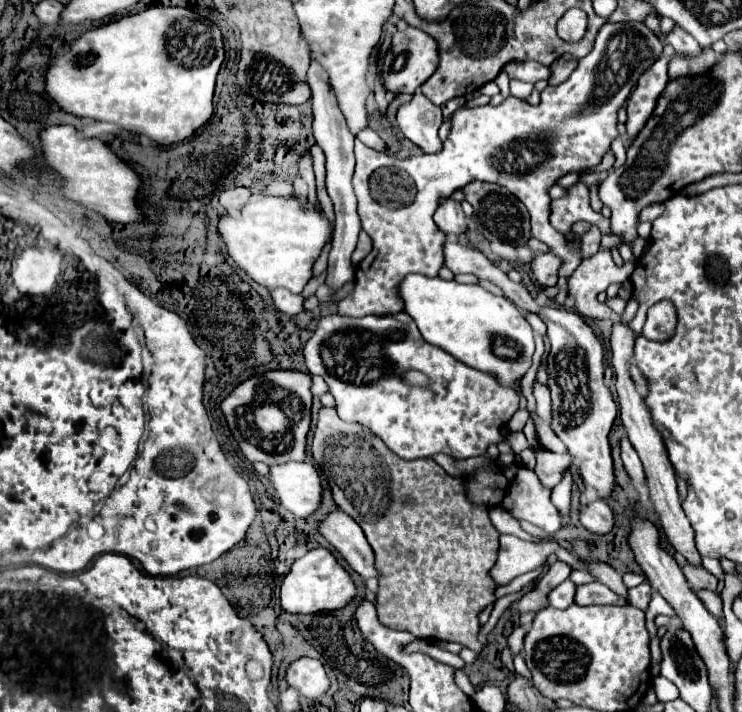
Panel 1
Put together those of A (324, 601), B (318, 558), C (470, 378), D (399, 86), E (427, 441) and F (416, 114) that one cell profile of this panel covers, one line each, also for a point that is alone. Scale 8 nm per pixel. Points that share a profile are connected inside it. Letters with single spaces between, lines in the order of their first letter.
A B
C E
D
F

